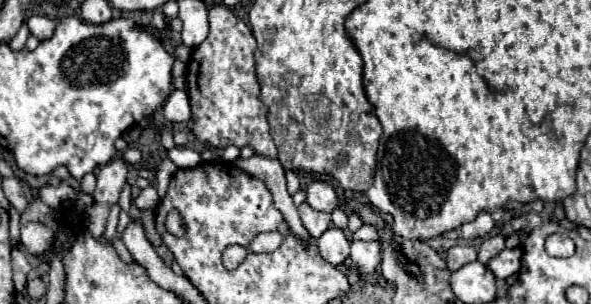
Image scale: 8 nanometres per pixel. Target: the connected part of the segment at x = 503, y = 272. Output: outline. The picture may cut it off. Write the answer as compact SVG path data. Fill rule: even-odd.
M503 249L493 261L489 261L485 267L497 277L497 279L507 279L513 273L519 271L521 265L521 249Z

